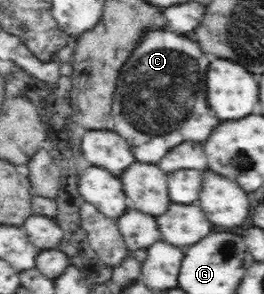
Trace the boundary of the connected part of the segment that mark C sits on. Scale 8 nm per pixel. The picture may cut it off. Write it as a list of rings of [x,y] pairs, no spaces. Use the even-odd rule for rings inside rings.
[[[153,25],[147,28],[142,28],[141,32],[137,33],[137,39],[134,43],[134,46],[131,48],[129,52],[129,57],[125,59],[125,63],[123,63],[123,67],[119,69],[117,75],[117,83],[115,84],[115,93],[113,97],[113,107],[111,107],[111,115],[113,115],[113,121],[115,121],[115,131],[119,133],[119,135],[123,135],[123,137],[127,137],[127,141],[129,141],[129,145],[133,147],[133,154],[137,157],[137,162],[143,161],[143,163],[159,163],[159,159],[163,157],[163,155],[167,155],[168,151],[171,151],[173,148],[177,147],[177,145],[181,145],[181,143],[185,142],[195,142],[195,143],[205,143],[209,140],[209,135],[215,131],[215,127],[219,127],[219,123],[221,123],[221,119],[219,117],[215,117],[213,115],[213,111],[211,111],[211,107],[207,105],[207,93],[209,93],[209,87],[207,87],[207,73],[209,73],[209,65],[211,65],[211,59],[207,57],[207,53],[203,53],[201,51],[202,44],[197,41],[194,42],[191,39],[188,39],[187,36],[182,36],[181,34],[175,34],[168,27],[159,28],[159,26]],[[129,129],[131,131],[137,131],[137,133],[145,133],[145,135],[149,135],[151,139],[143,139],[141,135],[135,135],[135,137],[131,137],[129,139]]]

